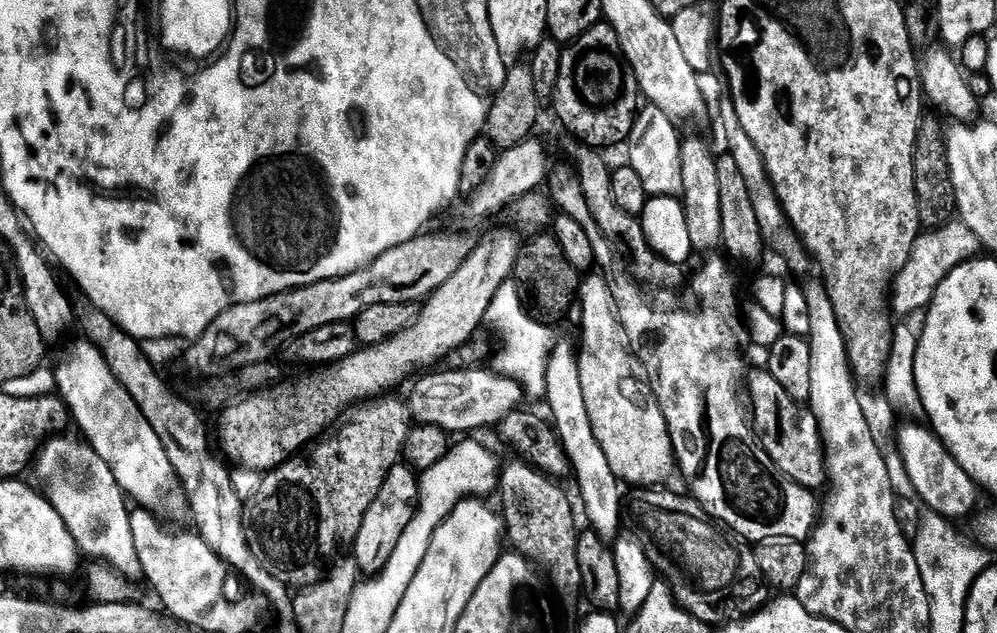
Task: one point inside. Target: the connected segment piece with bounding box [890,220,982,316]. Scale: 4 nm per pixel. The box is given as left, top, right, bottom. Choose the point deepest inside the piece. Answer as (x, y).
(936, 252)

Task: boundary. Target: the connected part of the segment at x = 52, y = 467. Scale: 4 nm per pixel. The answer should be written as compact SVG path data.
M81 439L54 440L39 451L34 464L41 482L46 485L44 494L48 502L62 518L83 555L102 559L128 578L138 576L141 569L128 523L125 493L115 483L111 471L94 453L87 451Z

